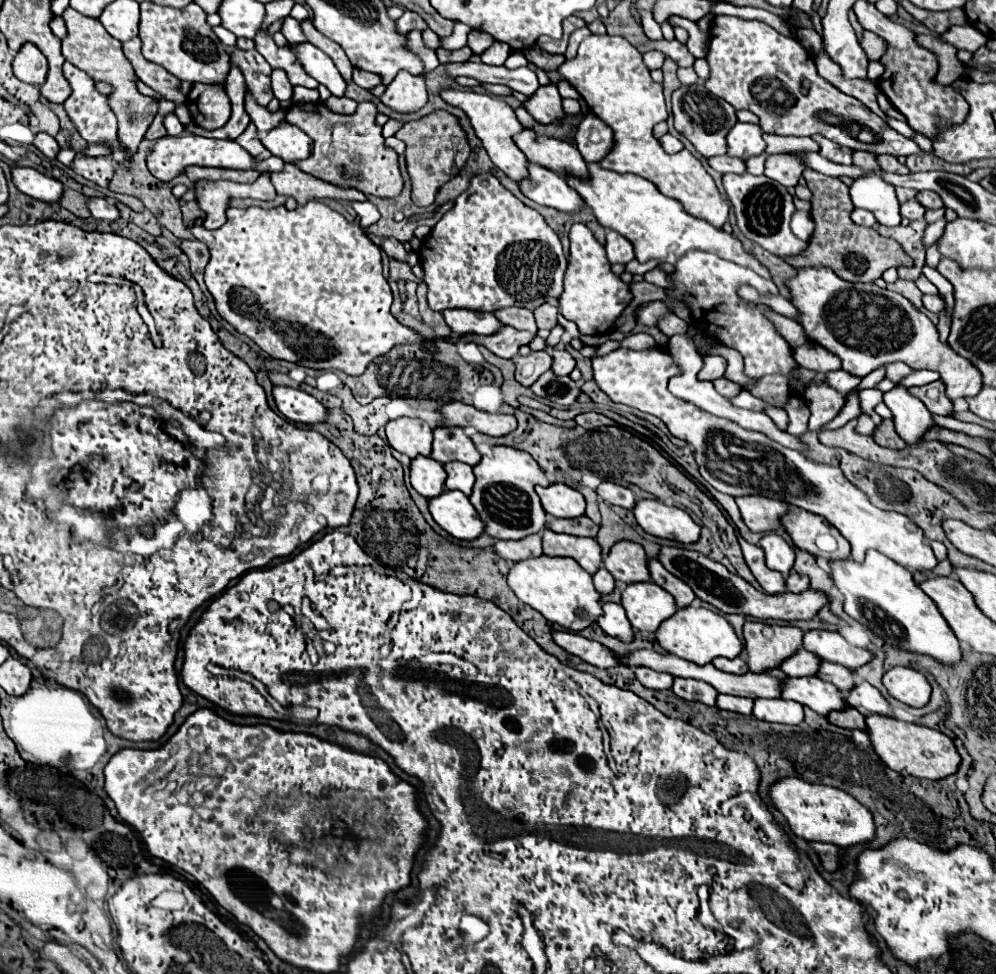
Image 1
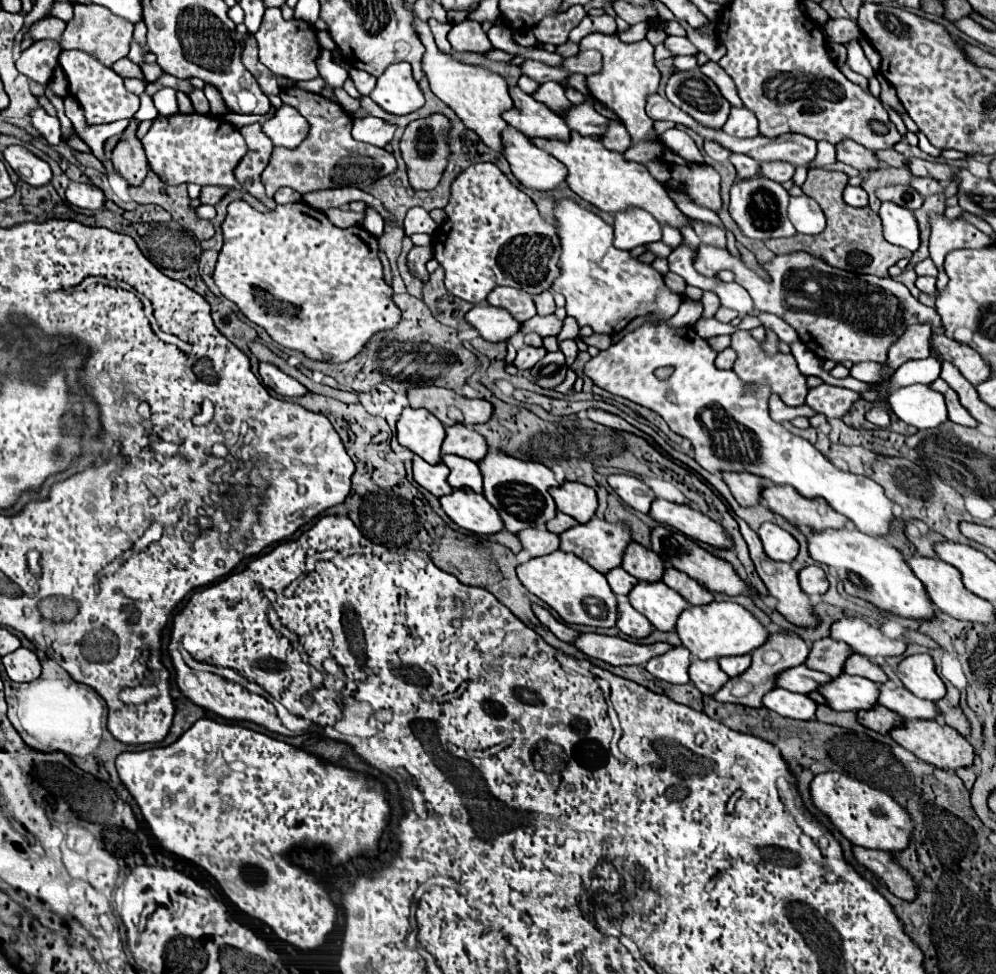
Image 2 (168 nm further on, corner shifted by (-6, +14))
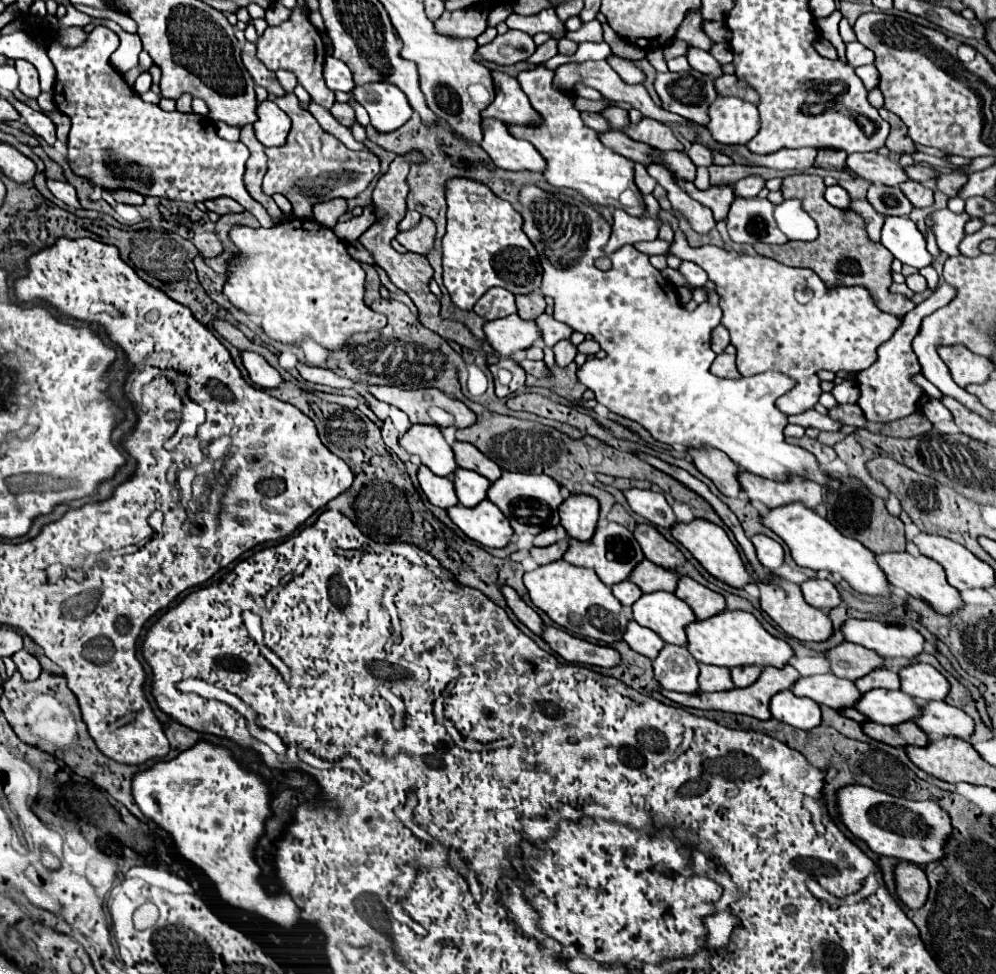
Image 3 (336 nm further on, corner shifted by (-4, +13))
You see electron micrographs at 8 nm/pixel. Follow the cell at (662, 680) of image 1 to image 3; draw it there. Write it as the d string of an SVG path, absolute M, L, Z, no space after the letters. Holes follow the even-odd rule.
M664 645L652 665L656 679L664 689L680 693L698 691L698 663L686 647Z

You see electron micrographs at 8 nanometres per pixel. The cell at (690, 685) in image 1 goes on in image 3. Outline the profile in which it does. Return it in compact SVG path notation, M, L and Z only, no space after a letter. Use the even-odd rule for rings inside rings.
M698 663L700 667L700 691L706 693L716 693L716 691L730 691L734 687L730 679L730 671L726 667L712 667L706 663Z

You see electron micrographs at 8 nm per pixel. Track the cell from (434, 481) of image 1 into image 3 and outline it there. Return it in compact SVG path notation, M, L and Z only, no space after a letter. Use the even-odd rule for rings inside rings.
M422 465L418 471L418 481L432 505L440 509L448 509L458 503L458 497L454 493L454 483L448 477L438 477L428 467Z

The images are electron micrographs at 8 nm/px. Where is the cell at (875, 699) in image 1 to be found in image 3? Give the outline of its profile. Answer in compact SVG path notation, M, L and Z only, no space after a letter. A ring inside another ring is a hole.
M928 701L922 707L922 717L918 717L914 723L918 723L926 735L934 739L944 737L960 737L968 739L974 733L974 719L968 717L962 709L952 707L944 701Z

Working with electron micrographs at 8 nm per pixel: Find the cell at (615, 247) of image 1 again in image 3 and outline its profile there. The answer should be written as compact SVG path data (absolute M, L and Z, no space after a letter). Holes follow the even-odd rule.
M624 209L612 213L612 235L604 247L606 255L614 253L622 245L634 245L638 241L654 241L658 237L658 221L652 217L632 217Z

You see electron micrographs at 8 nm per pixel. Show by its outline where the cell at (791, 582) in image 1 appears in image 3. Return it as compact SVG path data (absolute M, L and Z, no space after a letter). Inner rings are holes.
M810 579L800 585L804 599L808 605L818 607L818 609L834 609L842 603L842 597L838 589L830 581L820 581L820 579Z

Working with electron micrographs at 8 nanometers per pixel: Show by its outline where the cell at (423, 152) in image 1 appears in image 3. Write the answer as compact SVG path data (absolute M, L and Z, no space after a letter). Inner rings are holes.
M410 153L410 155L398 155L398 157L390 163L388 171L378 179L378 183L376 183L376 187L374 187L374 195L372 195L372 199L374 199L374 203L376 203L374 207L376 207L378 221L376 221L376 225L372 225L358 241L372 253L376 265L380 265L380 267L388 273L390 281L392 281L398 289L402 289L402 291L412 299L412 303L418 307L418 321L420 321L424 327L428 327L430 331L438 333L438 335L444 337L446 341L456 341L458 345L464 345L464 347L476 349L476 351L484 351L484 353L490 355L490 353L494 353L494 349L490 347L488 341L480 341L480 343L478 343L478 339L468 331L468 327L466 327L464 323L452 321L452 319L442 319L442 317L440 317L440 301L432 295L432 291L430 291L430 287L428 287L428 283L430 283L430 279L432 279L432 267L430 267L426 256L409 251L400 255L400 253L396 253L396 251L392 249L392 245L390 245L390 241L392 241L392 239L396 237L396 233L398 233L396 225L398 225L407 211L406 195L408 195L408 183L406 183L406 175L408 175L408 171L410 171L410 161L420 161L420 159L422 159L422 157L420 157L418 153Z

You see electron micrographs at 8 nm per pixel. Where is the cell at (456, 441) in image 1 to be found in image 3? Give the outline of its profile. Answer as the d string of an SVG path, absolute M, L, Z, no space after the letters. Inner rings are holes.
M454 441L454 443L452 443L452 449L454 449L454 455L456 455L456 463L458 463L462 469L476 471L476 473L480 473L482 477L486 477L486 479L490 479L490 481L500 479L502 469L500 469L492 459L488 459L484 453L480 453L474 445Z

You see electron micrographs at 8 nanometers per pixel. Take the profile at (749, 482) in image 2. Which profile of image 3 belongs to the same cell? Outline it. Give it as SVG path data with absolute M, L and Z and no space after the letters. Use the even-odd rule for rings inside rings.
M688 447L688 453L692 455L692 461L696 469L708 477L716 489L726 497L738 497L740 495L740 483L738 483L738 467L724 455L722 451L716 451L714 447Z

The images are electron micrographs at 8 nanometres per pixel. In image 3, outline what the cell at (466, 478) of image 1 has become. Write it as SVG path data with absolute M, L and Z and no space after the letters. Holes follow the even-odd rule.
M456 469L456 473L452 475L452 481L454 481L454 489L460 505L476 507L480 501L486 499L490 481L484 479L482 475L468 469Z

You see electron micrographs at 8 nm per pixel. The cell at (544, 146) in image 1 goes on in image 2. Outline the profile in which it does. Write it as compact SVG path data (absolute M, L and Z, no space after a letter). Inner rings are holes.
M518 86L510 88L510 96L514 100L514 108L504 112L502 118L518 128L530 140L546 138L546 140L570 140L570 128L558 114L554 114L546 104L536 102L530 94L524 94Z

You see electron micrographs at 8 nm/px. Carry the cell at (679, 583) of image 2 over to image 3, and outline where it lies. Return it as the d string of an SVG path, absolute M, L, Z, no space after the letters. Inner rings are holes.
M680 577L676 595L692 607L692 611L696 613L698 619L710 619L712 615L722 613L726 609L722 595L710 591L708 587L696 583L690 577Z

